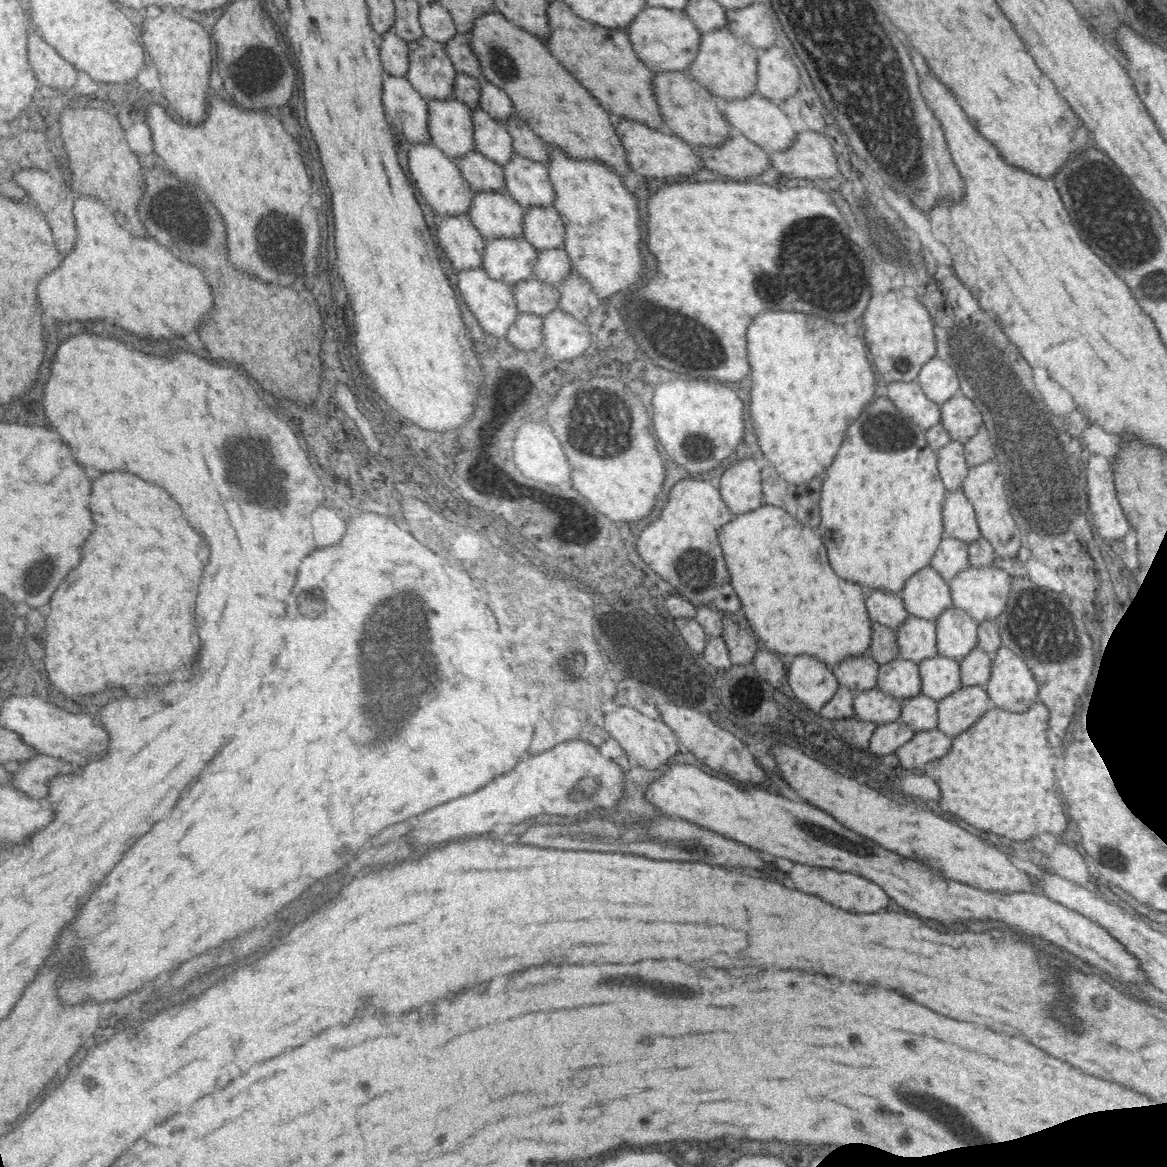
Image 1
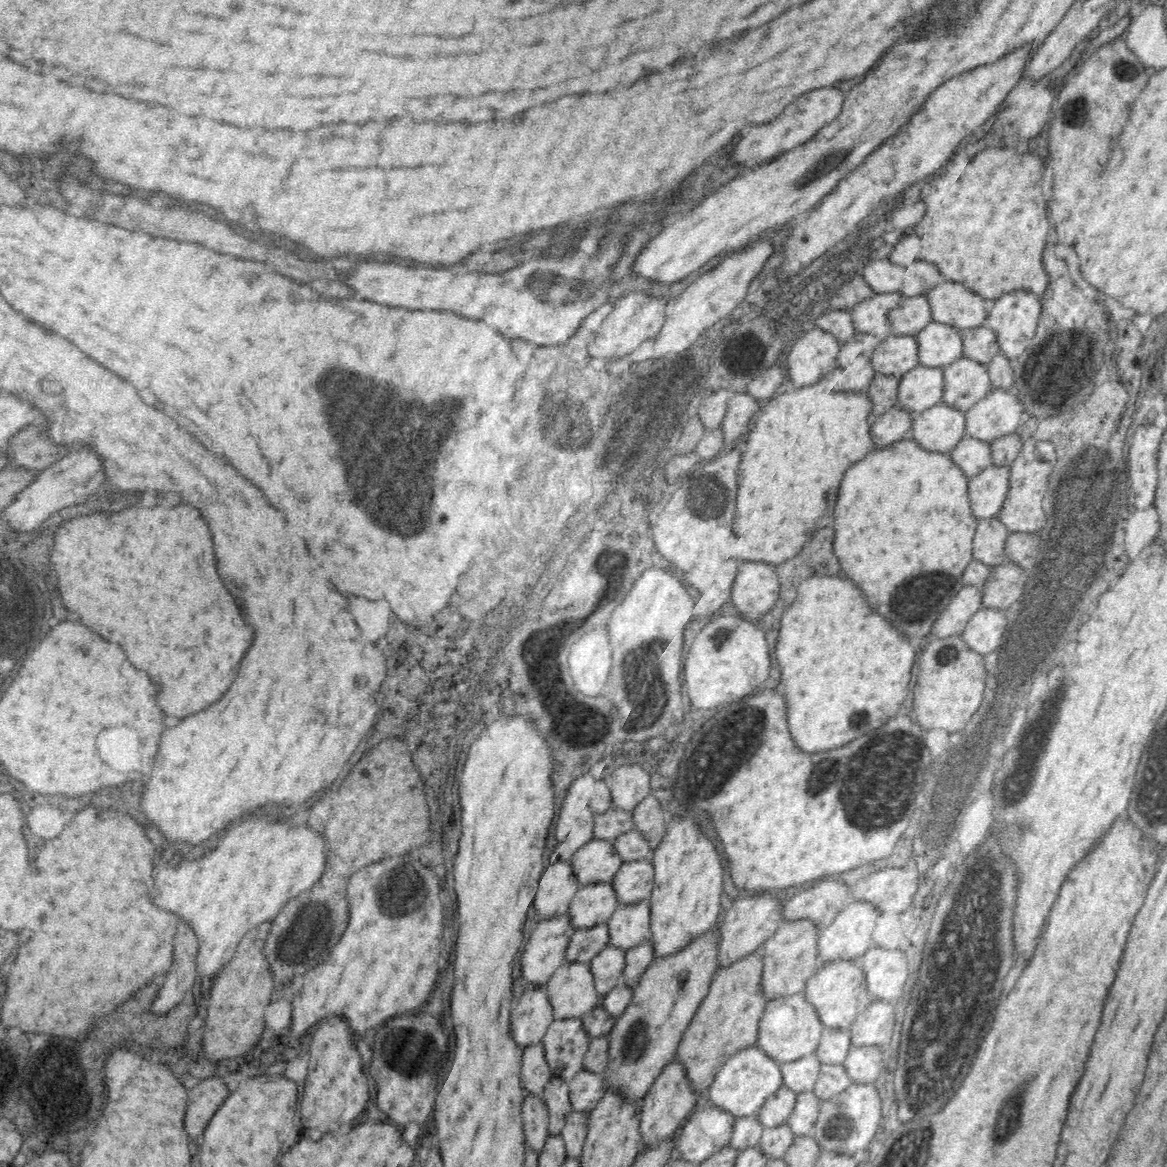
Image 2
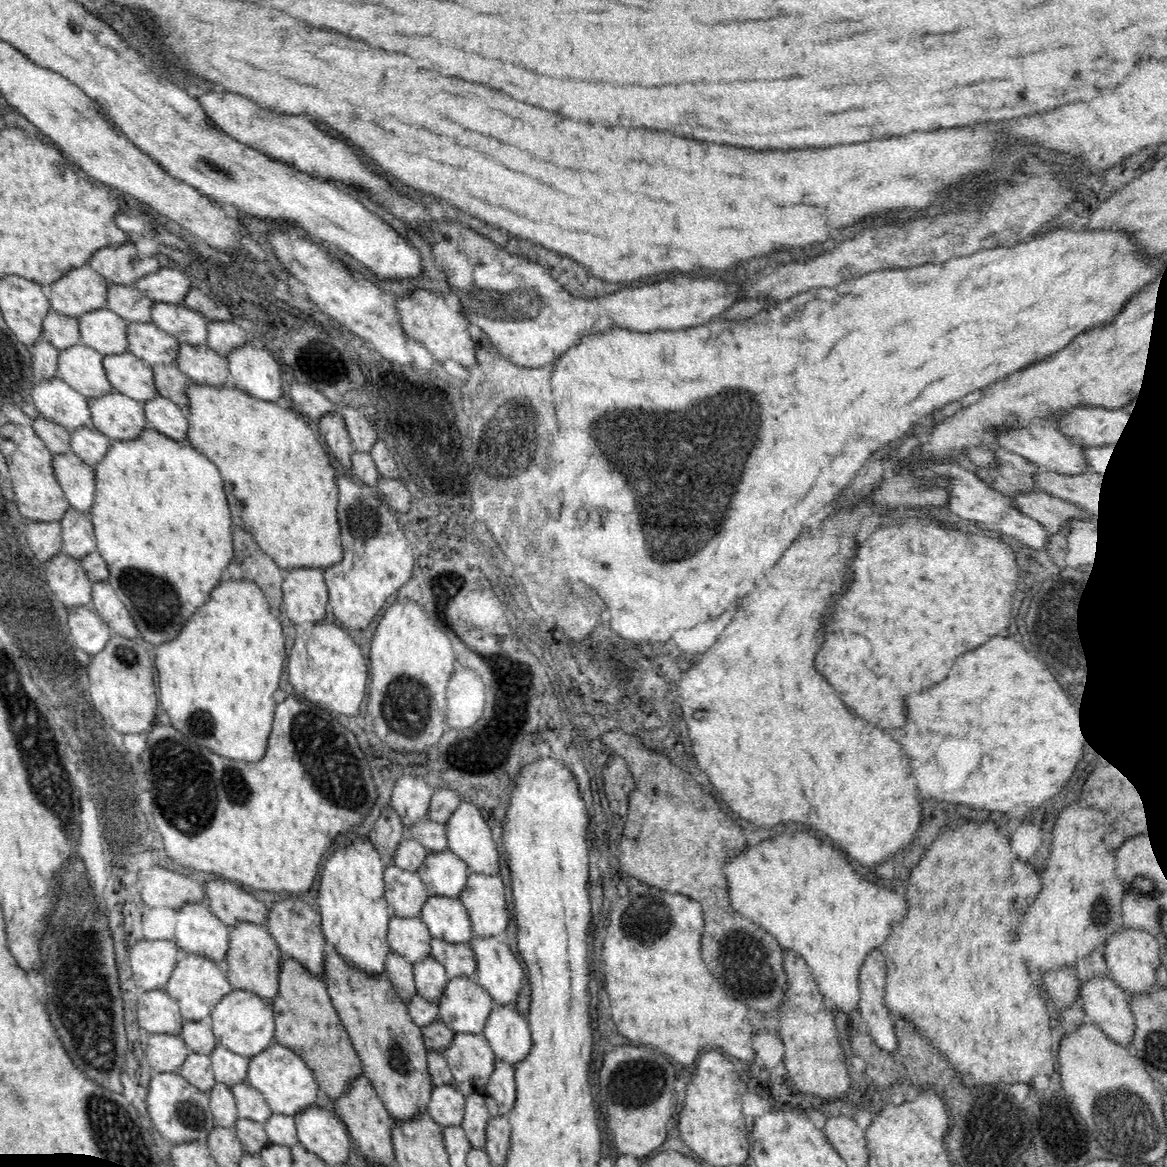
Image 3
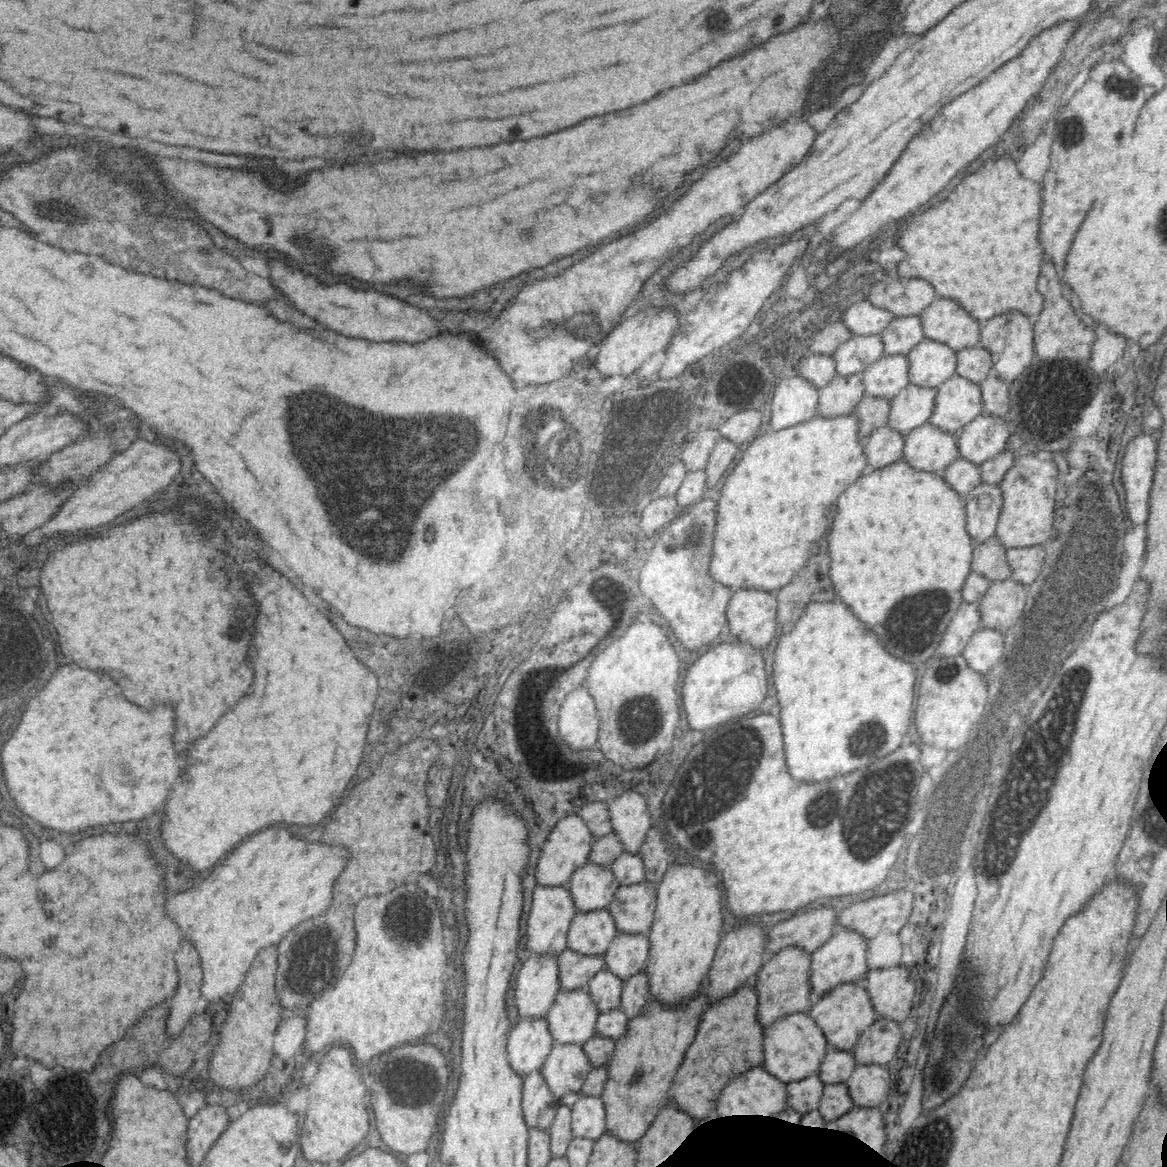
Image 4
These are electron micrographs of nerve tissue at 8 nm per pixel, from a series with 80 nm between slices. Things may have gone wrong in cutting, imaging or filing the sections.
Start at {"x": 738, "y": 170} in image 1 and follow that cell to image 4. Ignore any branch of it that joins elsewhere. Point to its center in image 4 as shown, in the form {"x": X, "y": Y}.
{"x": 810, "y": 930}

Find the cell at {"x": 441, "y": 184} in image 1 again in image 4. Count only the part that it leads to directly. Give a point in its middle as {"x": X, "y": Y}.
{"x": 537, "y": 984}

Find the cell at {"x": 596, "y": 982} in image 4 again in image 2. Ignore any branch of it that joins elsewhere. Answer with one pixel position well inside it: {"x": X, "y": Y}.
{"x": 607, "y": 967}

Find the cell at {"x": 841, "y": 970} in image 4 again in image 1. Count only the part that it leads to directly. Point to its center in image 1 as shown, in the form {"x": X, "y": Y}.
{"x": 763, "y": 124}

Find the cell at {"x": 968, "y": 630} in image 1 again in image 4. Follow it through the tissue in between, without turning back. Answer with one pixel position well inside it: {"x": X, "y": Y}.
{"x": 958, "y": 401}

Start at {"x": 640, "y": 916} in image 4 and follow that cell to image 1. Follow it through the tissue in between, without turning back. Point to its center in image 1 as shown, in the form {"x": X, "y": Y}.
{"x": 543, "y": 227}

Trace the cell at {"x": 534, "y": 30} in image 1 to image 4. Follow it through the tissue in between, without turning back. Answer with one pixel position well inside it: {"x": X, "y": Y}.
{"x": 660, "y": 1150}

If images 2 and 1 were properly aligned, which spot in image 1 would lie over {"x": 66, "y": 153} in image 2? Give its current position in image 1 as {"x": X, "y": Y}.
{"x": 138, "y": 1055}

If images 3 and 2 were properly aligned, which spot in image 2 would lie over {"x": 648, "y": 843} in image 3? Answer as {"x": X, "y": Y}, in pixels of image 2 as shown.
{"x": 408, "y": 810}

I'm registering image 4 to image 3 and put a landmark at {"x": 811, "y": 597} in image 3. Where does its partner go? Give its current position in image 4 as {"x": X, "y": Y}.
{"x": 252, "y": 608}

